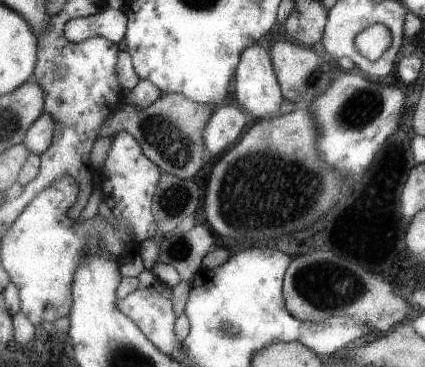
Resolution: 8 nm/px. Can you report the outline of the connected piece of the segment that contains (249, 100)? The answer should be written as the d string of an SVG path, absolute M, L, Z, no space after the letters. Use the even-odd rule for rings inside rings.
M258 43L253 44L241 53L239 68L236 69L236 84L232 90L234 96L237 102L257 120L267 120L278 116L279 107L284 100L280 82L275 78L276 70L273 70L271 58L272 56L269 56L269 52L263 46L259 46Z

